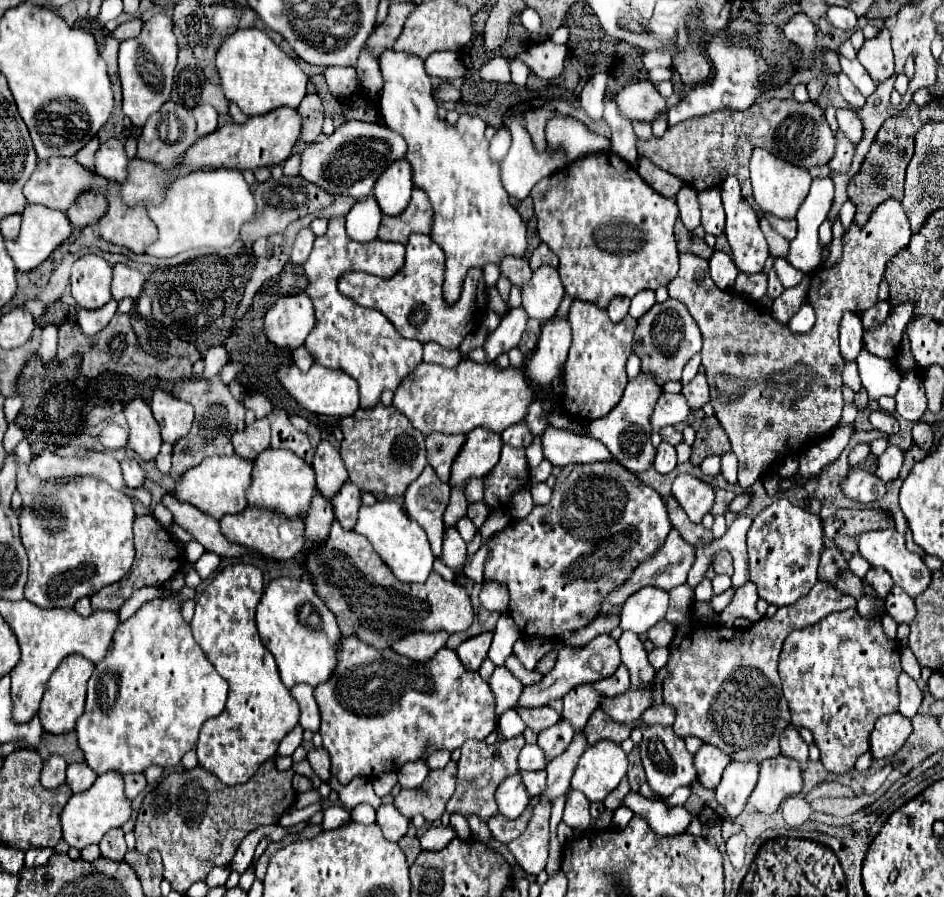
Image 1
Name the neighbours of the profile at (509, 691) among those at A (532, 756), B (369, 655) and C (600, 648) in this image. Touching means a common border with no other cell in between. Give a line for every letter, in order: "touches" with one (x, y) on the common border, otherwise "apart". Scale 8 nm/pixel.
A: apart
B: touches (493, 699)
C: touches (520, 694)

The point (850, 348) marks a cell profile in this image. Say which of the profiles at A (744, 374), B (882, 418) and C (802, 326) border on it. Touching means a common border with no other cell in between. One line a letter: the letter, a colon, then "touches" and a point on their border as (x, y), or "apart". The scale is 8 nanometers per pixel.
A: touches (838, 332)
B: apart
C: apart

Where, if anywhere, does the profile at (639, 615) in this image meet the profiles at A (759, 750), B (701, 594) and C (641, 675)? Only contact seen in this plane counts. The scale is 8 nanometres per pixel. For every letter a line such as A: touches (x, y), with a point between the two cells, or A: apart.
A: touches (667, 604)
B: apart
C: touches (632, 631)

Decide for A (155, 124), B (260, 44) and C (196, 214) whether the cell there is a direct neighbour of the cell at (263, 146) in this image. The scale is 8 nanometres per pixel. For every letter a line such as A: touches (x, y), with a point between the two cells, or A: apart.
A: touches (188, 149)
B: touches (274, 109)
C: touches (227, 167)

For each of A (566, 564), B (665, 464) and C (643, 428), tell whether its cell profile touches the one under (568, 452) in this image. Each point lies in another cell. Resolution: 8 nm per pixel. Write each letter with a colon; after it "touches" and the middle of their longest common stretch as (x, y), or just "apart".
A: touches (587, 463)
B: apart
C: touches (603, 444)

